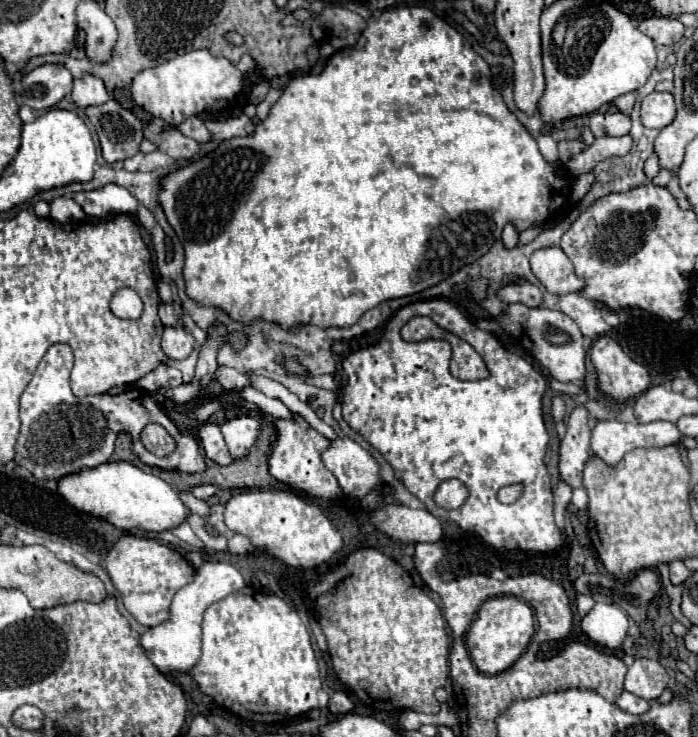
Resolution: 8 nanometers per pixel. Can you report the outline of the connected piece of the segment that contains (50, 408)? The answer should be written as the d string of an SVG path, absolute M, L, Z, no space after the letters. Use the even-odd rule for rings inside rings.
M54 344L44 354L34 372L34 378L26 386L20 398L22 426L14 458L18 466L24 466L40 480L60 480L64 476L82 472L82 468L94 468L108 462L108 458L114 454L114 442L118 434L126 432L132 438L132 452L140 458L142 464L158 466L162 470L180 470L180 472L206 470L198 438L180 432L164 408L149 394L142 390L128 390L120 394L106 392L102 396L78 398L70 390L70 368L72 368L72 350L68 348L68 344ZM146 422L156 422L164 426L178 442L178 450L172 456L158 458L142 446L140 432L146 426ZM180 446L186 446L188 454L184 454Z

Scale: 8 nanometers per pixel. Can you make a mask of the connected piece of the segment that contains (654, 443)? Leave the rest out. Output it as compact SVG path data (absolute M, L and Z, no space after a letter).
M598 420L592 428L590 450L614 466L634 448L662 448L678 440L680 432L672 422L628 424L620 420Z

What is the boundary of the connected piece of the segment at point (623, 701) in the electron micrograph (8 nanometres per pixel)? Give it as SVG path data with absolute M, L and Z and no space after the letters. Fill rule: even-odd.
M622 692L622 696L616 700L616 704L618 704L622 710L630 712L630 714L644 714L644 712L650 710L650 702L648 702L648 700L640 698L640 696L634 696L634 694L630 694L630 692Z

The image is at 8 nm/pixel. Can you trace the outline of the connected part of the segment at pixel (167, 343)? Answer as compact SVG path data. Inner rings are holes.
M180 324L176 328L166 328L162 334L162 350L172 358L172 360L184 360L188 358L196 348L196 340L190 334L190 330Z

